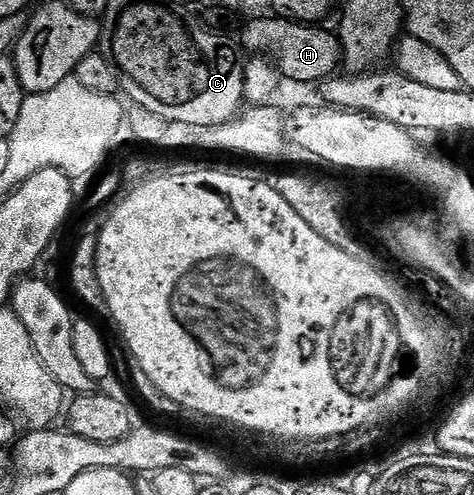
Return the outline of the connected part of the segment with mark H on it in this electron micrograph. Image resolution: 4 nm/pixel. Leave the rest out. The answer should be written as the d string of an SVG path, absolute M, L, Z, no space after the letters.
M282 18L248 19L243 25L242 47L247 47L256 57L270 58L284 81L292 80L295 84L318 86L340 71L343 45L332 29L330 32L324 26L296 24L294 20Z

